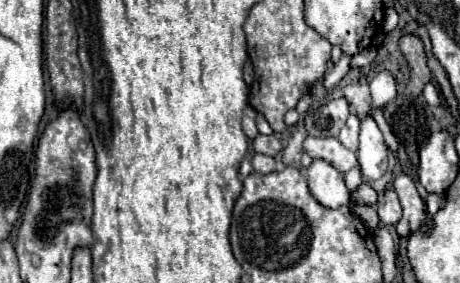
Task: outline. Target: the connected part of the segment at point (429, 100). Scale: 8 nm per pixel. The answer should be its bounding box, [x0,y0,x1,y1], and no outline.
[423,82,440,106]

